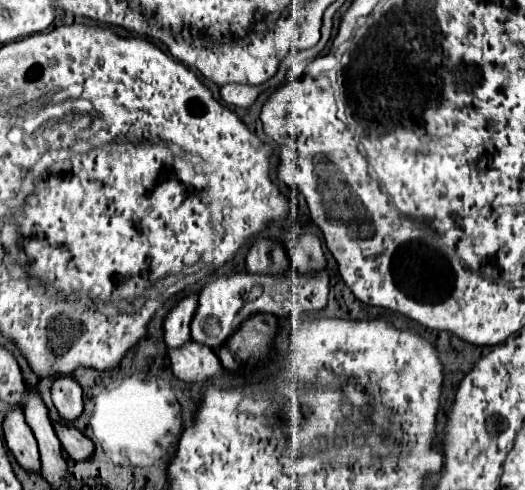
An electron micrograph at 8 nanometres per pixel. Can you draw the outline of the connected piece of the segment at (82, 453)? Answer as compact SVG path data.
M60 423L54 425L54 429L56 429L56 435L58 435L58 439L70 459L88 461L94 455L94 443L88 437L84 437L78 429L66 427Z

